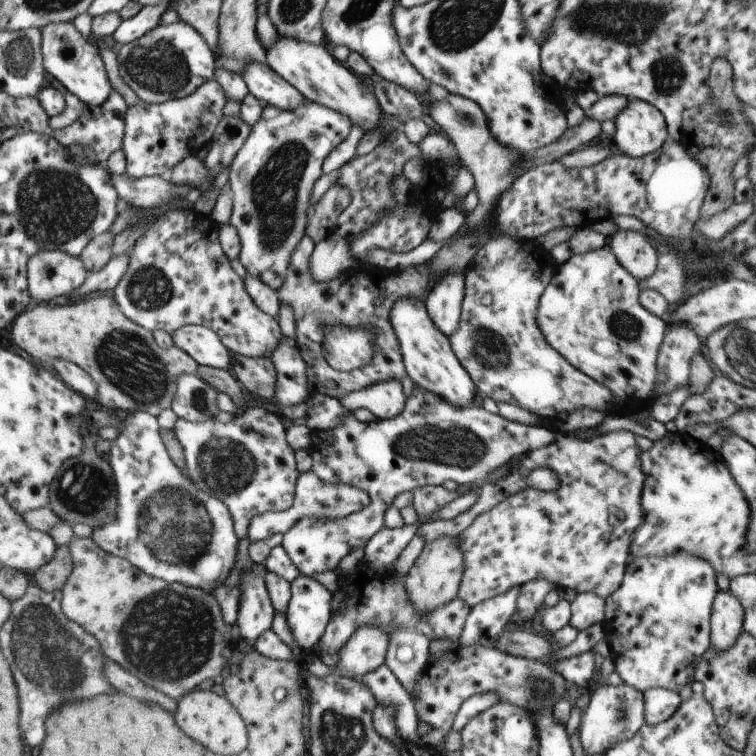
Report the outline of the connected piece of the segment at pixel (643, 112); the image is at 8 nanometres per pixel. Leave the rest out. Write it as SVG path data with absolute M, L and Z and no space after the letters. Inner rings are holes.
M629 99L615 124L614 147L626 156L643 157L658 150L669 139L664 114L644 100Z

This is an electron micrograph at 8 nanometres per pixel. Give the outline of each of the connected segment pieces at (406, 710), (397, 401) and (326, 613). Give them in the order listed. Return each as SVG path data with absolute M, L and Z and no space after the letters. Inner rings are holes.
M386 663L364 674L359 681L366 684L366 688L370 688L378 704L390 706L394 710L394 716L396 716L394 726L400 738L403 738L405 743L420 744L420 737L416 733L419 722L416 704Z
M388 380L348 392L339 401L349 412L364 408L370 410L376 419L390 419L404 410L406 397L401 381Z
M299 575L296 580L291 582L291 597L288 608L286 609L286 620L288 630L292 632L292 638L296 640L296 644L302 649L316 648L320 638L326 632L326 626L332 618L332 602L333 593L324 588L320 582L312 580L312 577Z

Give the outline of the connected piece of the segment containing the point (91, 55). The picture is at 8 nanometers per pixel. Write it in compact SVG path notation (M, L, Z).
M52 22L43 28L44 66L48 74L58 80L66 90L77 96L88 106L102 106L110 100L110 82L102 64L103 58L98 56L98 48L88 42L72 24L56 24Z

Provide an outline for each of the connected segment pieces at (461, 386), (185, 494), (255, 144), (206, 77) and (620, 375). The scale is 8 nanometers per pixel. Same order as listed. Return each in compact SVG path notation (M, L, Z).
M400 298L390 310L390 322L400 347L406 374L415 386L444 398L450 406L470 406L474 403L475 382L451 348L449 337L438 330L436 322L428 316L425 300L420 298Z
M147 412L118 413L122 424L118 438L110 444L108 464L112 468L118 492L116 522L104 524L92 532L92 539L108 553L126 558L132 566L138 567L148 576L180 583L184 586L205 590L216 590L222 586L235 566L239 538L236 536L233 518L229 508L215 496L196 488L186 473L172 462L162 438L159 419Z
M302 102L294 110L280 110L278 107L263 104L260 120L251 128L246 142L238 150L230 165L228 187L233 200L230 224L238 230L242 244L239 260L250 276L261 279L264 284L278 290L285 281L292 253L305 235L309 223L310 198L316 181L324 174L322 165L339 144L342 144L352 130L348 116L320 104Z
M184 21L158 25L142 38L117 47L120 76L148 103L190 96L199 86L214 78L215 55L205 38Z
M609 246L602 250L574 255L566 264L558 266L557 272L540 297L538 326L546 342L555 348L558 354L586 376L612 390L614 404L607 413L588 409L556 414L552 419L554 431L577 434L580 430L598 428L606 416L630 417L632 414L638 414L642 408L648 408L646 405L651 402L652 392L656 390L657 358L668 322L650 314L646 307L640 304L640 289L640 282L618 262Z

